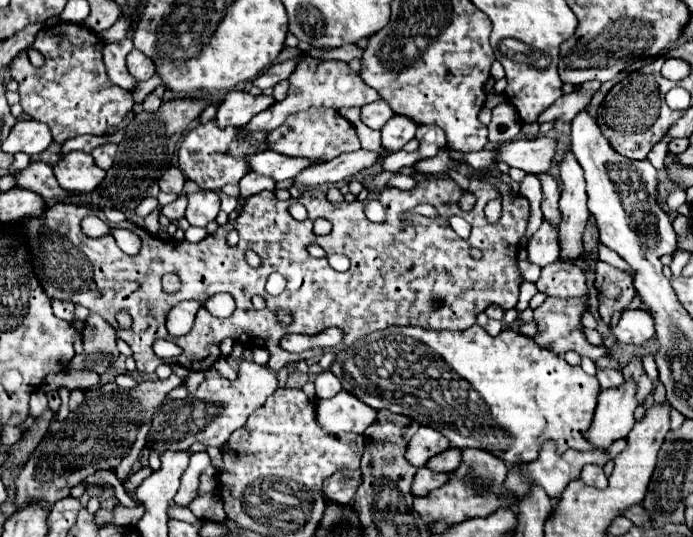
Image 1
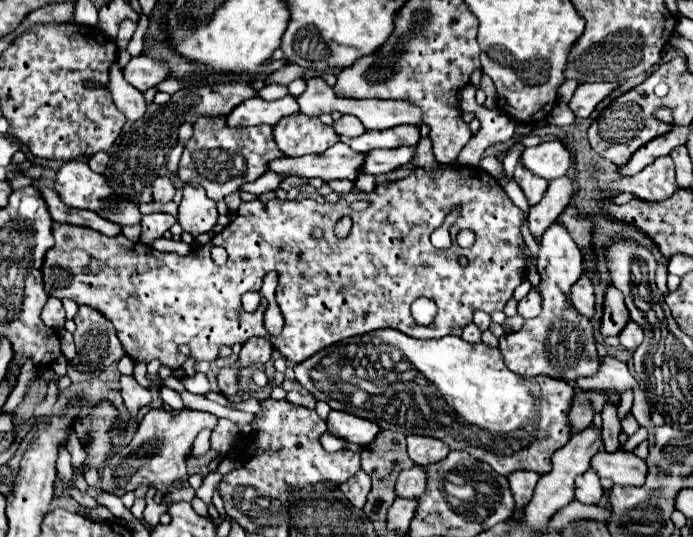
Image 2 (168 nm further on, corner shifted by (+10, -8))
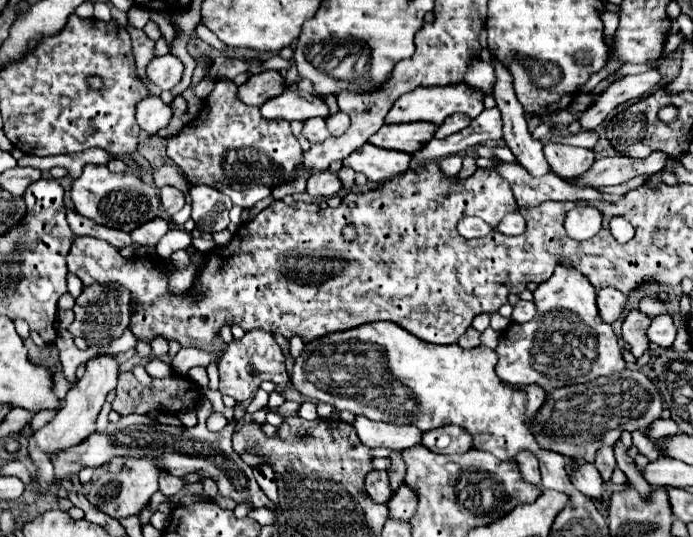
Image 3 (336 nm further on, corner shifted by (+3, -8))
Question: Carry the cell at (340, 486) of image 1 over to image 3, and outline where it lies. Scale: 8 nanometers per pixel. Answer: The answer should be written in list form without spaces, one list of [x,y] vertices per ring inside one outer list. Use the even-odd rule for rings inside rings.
[[[371,470],[365,476],[365,494],[379,504],[385,504],[391,498],[389,480],[387,480],[387,474],[383,470]]]

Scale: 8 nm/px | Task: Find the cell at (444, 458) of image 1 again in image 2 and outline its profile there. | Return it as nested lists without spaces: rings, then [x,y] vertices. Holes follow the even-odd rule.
[[[420,466],[404,470],[398,476],[394,490],[396,490],[398,498],[406,498],[406,500],[420,498],[420,494],[424,494],[424,490],[426,490],[426,472]]]

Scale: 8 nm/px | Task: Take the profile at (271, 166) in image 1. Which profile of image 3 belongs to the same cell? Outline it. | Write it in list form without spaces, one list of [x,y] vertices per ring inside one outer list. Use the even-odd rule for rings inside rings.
[[[367,142],[365,146],[351,152],[343,160],[343,166],[355,170],[357,174],[365,174],[373,182],[383,182],[397,174],[403,174],[409,168],[409,162],[409,154],[401,154],[397,150],[381,150]]]

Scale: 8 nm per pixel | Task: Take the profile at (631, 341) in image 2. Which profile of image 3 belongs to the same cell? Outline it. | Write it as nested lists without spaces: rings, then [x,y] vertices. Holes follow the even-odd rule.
[[[665,314],[665,316],[653,318],[649,328],[647,328],[647,338],[649,338],[649,342],[653,342],[661,348],[671,346],[673,340],[675,340],[675,326],[673,326],[671,316]]]

